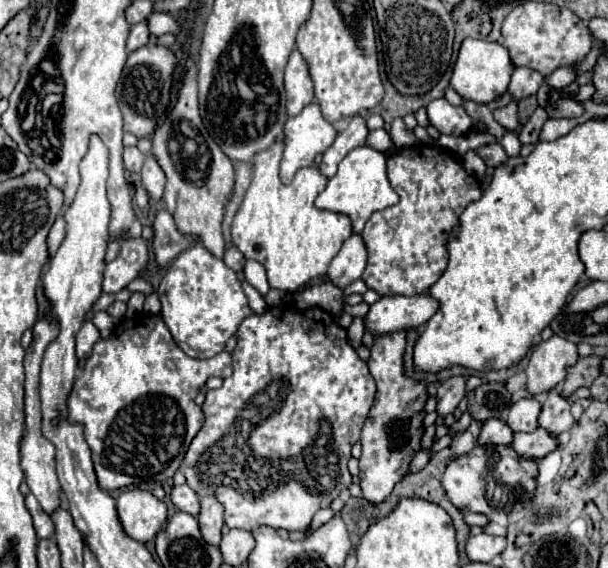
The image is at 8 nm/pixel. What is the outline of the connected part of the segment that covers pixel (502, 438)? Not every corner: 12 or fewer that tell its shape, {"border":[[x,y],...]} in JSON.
{"border":[[489,419],[479,445],[509,445],[513,431],[501,419]]}

